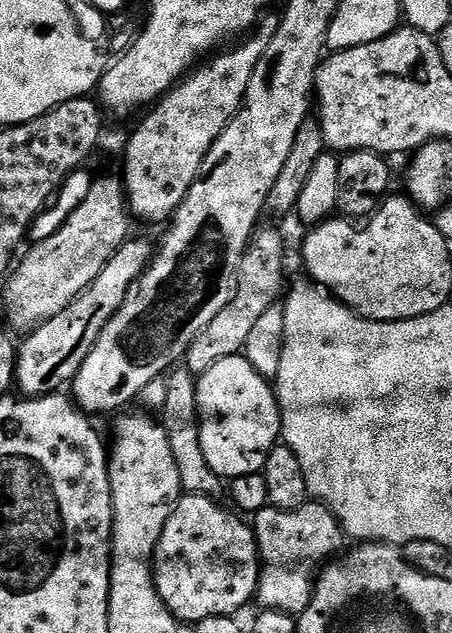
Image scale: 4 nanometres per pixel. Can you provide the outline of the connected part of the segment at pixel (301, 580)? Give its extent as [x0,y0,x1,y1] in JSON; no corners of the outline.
[252,499,344,615]

